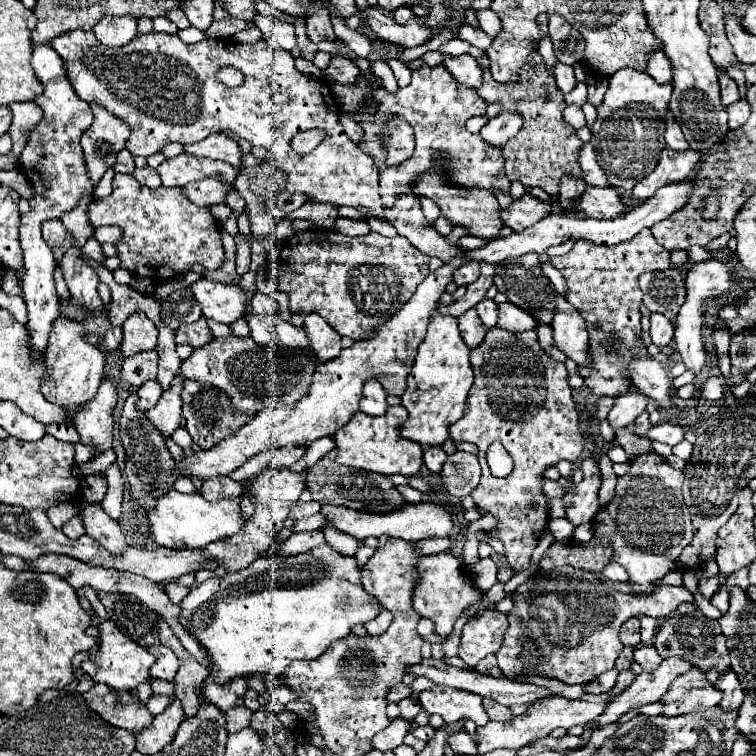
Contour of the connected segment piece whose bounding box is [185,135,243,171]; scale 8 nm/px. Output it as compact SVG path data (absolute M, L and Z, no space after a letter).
M211 135L199 143L185 145L185 151L197 157L209 157L213 161L225 161L233 165L237 171L243 169L243 151L239 149L237 141L225 135Z

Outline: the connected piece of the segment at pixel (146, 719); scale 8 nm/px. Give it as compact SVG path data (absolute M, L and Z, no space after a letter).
M99 683L83 697L93 711L115 727L125 727L127 731L137 733L149 727L153 721L153 715L147 711L147 707L139 703L135 695L127 695L125 691L111 691L107 685Z

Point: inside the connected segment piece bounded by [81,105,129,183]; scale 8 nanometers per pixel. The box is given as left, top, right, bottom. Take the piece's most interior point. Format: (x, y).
(107, 136)

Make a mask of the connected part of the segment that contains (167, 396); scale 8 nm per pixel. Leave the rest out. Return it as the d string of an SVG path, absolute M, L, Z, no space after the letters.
M175 375L175 379L171 381L171 387L167 391L163 391L161 399L157 401L157 405L153 409L147 411L147 417L151 419L151 423L161 431L161 435L169 437L181 421L181 391L183 391L183 377Z

